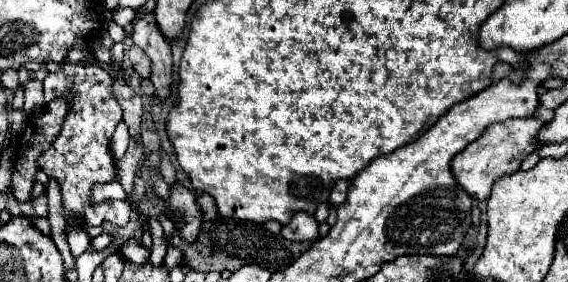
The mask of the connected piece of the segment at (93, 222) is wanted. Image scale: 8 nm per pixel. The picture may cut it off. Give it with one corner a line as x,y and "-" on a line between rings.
77,62
63,64
57,72
47,74
43,88
59,88
55,98
63,98
69,104
59,136
37,160
37,168
61,188
65,220
79,220
81,226
101,226
103,222
125,226
131,214
129,200
105,200
101,204
93,204
91,200
93,184
107,184
117,176
115,158
111,154
111,136
123,118
123,110
113,94
113,78
99,64

